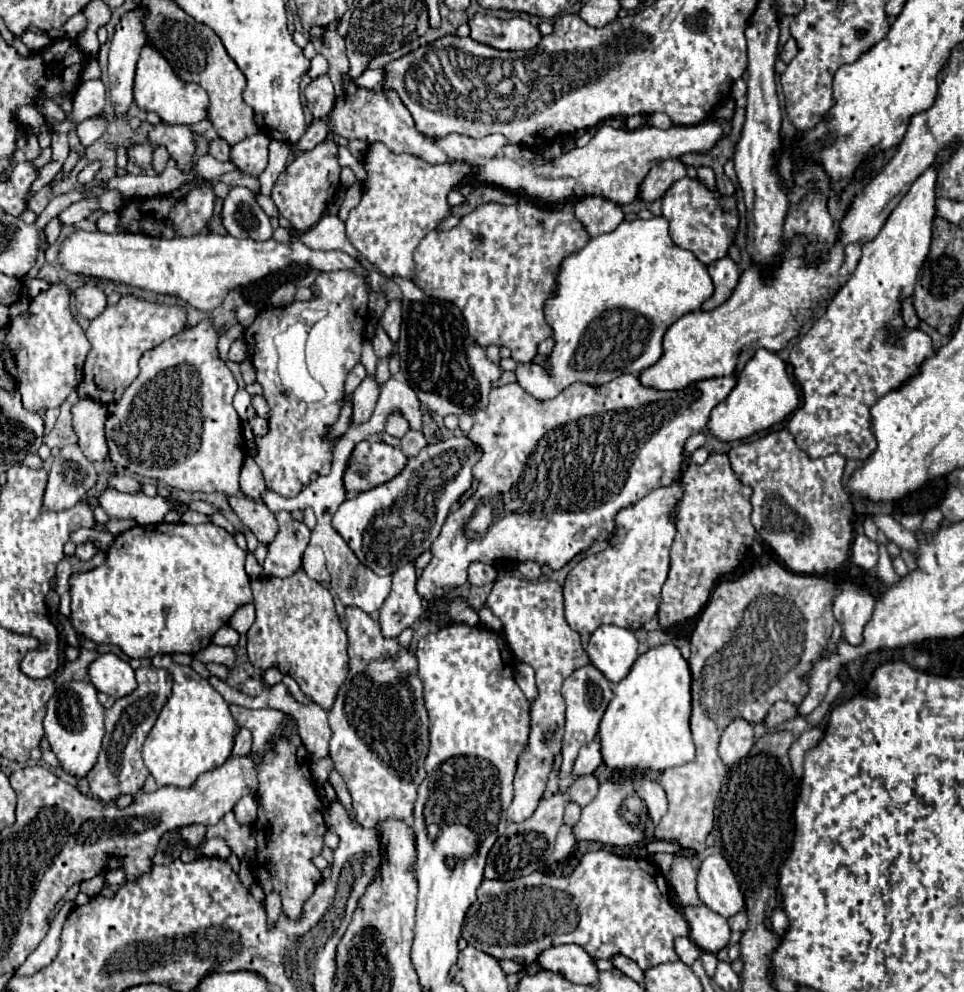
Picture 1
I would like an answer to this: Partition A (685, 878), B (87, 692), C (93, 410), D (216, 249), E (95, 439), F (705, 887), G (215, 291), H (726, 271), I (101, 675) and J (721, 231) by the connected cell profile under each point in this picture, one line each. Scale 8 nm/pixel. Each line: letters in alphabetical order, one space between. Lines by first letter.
A
B
C E
D G
F
H
I
J

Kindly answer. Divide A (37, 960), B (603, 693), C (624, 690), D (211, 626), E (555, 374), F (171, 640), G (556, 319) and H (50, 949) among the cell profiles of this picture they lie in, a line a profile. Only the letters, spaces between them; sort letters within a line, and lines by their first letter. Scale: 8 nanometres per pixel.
A H
B
C
D F
E G

